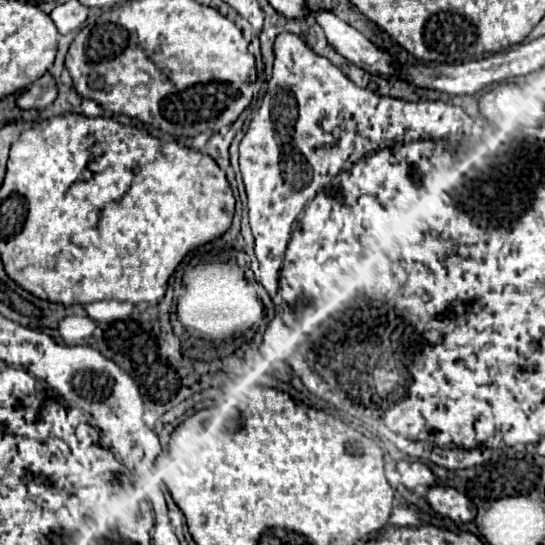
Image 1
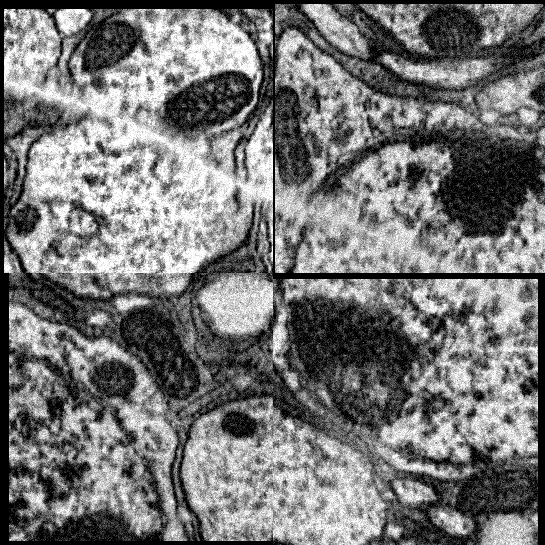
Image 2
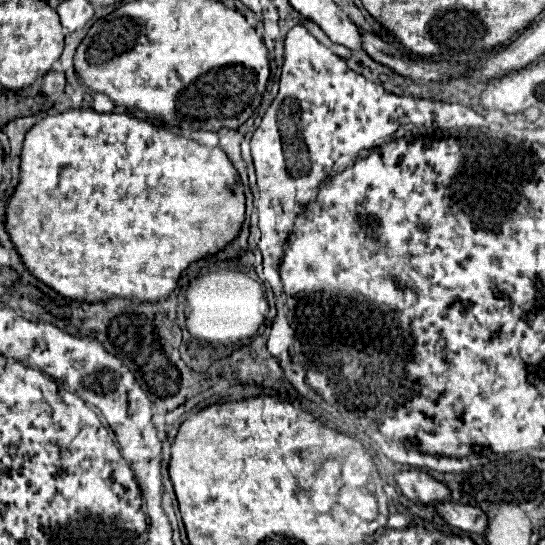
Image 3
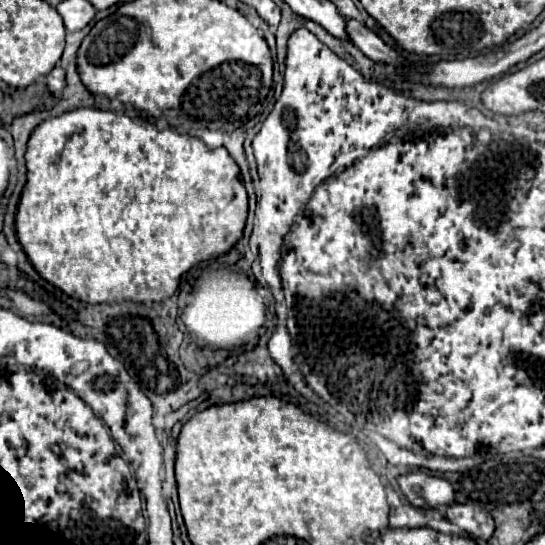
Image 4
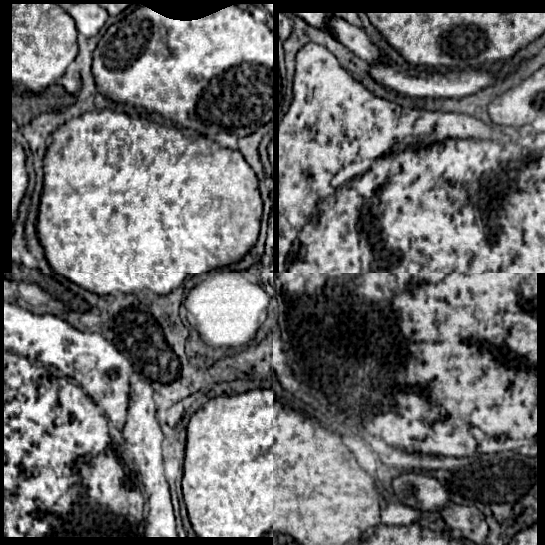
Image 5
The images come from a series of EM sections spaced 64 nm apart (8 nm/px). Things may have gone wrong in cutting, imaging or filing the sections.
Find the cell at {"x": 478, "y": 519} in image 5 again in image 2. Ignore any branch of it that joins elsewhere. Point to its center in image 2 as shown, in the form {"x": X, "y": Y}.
{"x": 450, "y": 521}

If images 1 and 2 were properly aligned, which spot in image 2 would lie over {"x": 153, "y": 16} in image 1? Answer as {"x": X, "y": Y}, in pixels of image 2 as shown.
{"x": 156, "y": 17}

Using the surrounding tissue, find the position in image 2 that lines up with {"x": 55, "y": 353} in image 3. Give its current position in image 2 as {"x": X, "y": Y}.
{"x": 70, "y": 351}

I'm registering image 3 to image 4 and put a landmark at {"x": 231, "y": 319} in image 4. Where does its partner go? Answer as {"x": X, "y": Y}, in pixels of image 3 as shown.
{"x": 231, "y": 319}

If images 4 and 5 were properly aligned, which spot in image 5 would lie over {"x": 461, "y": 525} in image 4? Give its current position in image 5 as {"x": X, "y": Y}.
{"x": 452, "y": 525}

